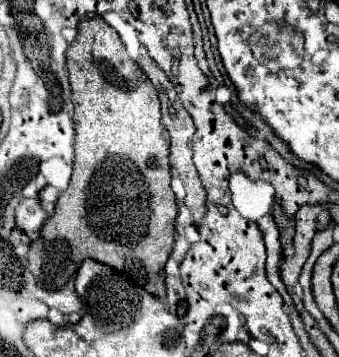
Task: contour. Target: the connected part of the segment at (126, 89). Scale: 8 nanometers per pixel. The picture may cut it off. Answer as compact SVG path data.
M101 16L89 18L79 24L79 34L73 40L73 44L67 50L67 70L69 70L69 82L73 90L73 104L75 104L75 166L73 166L73 176L69 182L69 188L59 196L55 214L43 224L43 236L55 236L59 238L59 254L67 254L67 276L73 276L81 262L85 258L91 258L95 262L107 264L119 272L125 272L131 280L135 280L141 288L147 292L155 294L157 298L165 296L165 262L173 250L173 240L175 240L175 218L177 218L177 202L175 194L171 190L171 172L169 172L169 134L165 126L161 124L161 102L155 86L151 80L143 74L143 70L129 58L119 34L115 28L111 28Z

